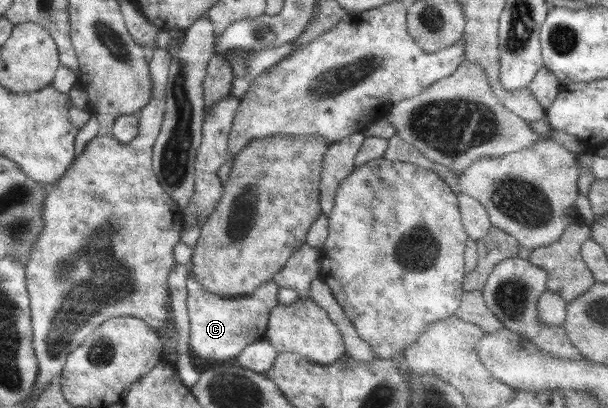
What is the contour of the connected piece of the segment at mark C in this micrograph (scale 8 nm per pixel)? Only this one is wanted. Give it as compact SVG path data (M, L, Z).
M189 272L188 280L186 280L186 290L188 291L186 304L190 322L189 347L191 348L192 354L202 357L203 359L226 361L240 356L248 344L263 340L271 310L275 306L278 306L279 303L279 289L280 287L272 280L256 288L256 292L253 294L248 294L248 296L244 297L230 297L225 299L224 297L216 296L216 294L208 292L208 290L204 290L204 286L196 280L196 276L194 276L192 272Z

